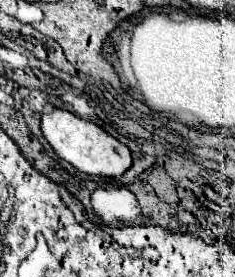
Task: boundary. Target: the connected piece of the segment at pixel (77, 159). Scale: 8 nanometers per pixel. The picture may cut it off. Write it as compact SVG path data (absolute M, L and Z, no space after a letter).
M54 107L52 111L42 115L42 131L52 149L58 157L72 163L78 171L90 173L90 175L102 175L102 177L118 177L132 165L132 155L126 145L122 145L118 139L108 135L102 127L98 127L92 121L80 119L74 113Z

